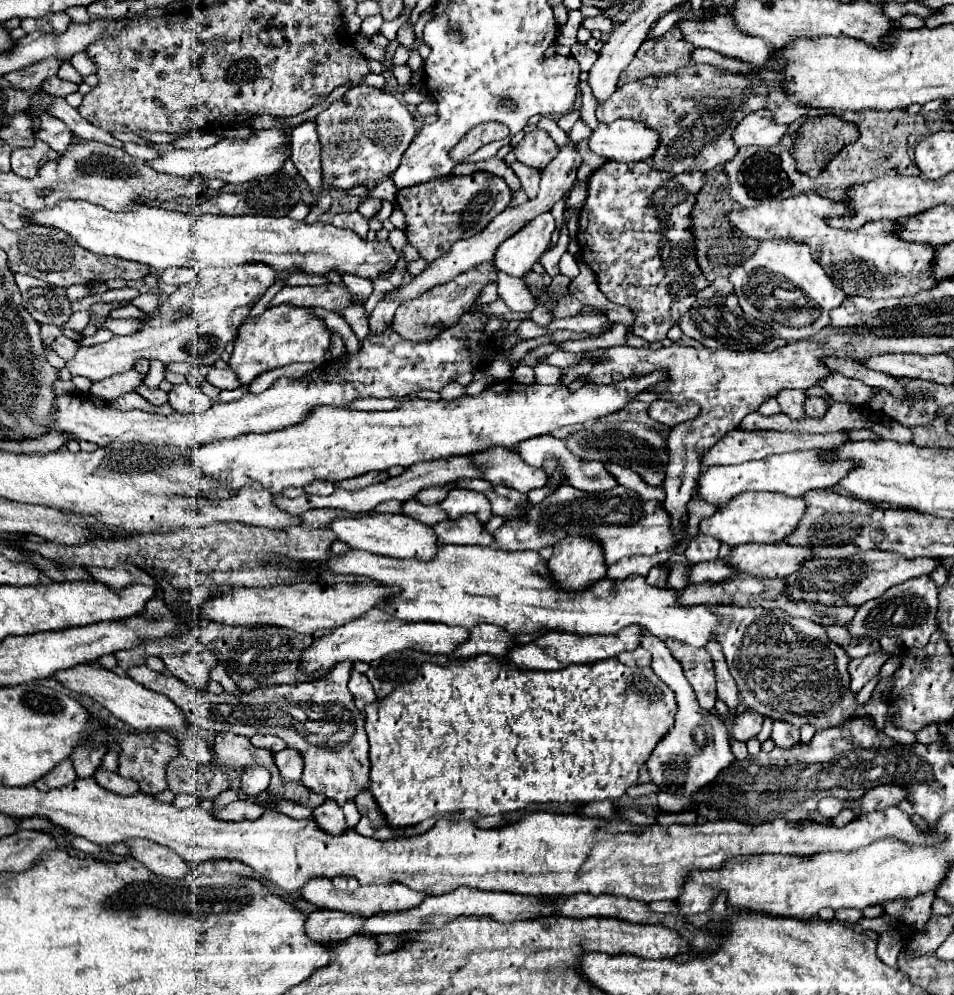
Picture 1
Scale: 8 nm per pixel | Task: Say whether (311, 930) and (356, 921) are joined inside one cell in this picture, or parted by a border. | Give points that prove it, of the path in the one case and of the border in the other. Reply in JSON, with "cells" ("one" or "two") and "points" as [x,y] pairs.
{"cells":"one","points":[[332,924]]}

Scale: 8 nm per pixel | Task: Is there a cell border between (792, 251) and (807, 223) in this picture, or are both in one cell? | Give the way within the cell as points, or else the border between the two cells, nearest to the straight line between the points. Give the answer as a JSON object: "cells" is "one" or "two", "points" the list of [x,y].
{"cells":"two","points":[[758,242],[767,239],[783,238],[793,238],[794,240],[805,242],[810,246],[812,256],[826,269],[834,284],[841,288],[848,298]]}

